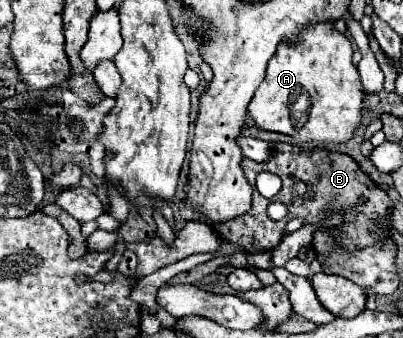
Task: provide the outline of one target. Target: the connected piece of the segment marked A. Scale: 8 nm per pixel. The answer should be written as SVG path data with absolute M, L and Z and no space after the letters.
M322 22L318 26L308 26L298 46L278 46L274 58L270 58L268 62L266 76L250 102L250 116L262 130L292 136L296 144L348 142L354 136L356 128L362 124L362 100L364 88L360 82L360 74L352 64L350 40L344 34L336 32L330 22Z

